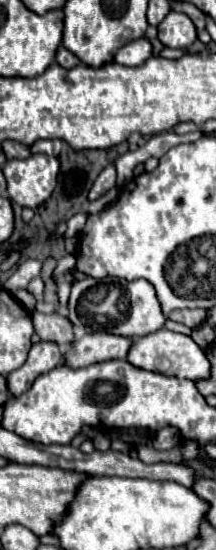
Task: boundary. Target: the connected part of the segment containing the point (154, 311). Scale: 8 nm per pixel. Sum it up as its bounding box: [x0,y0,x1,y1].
[68,277,166,337]

